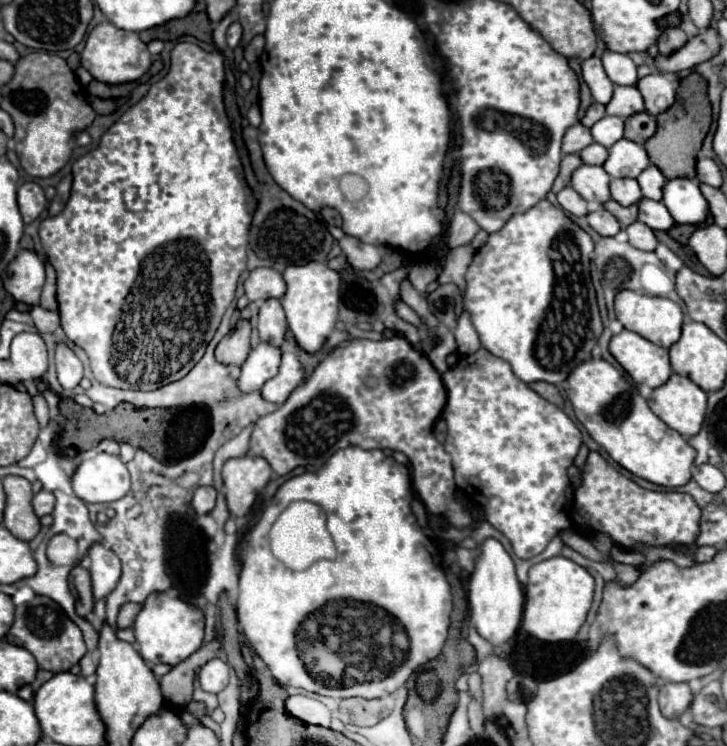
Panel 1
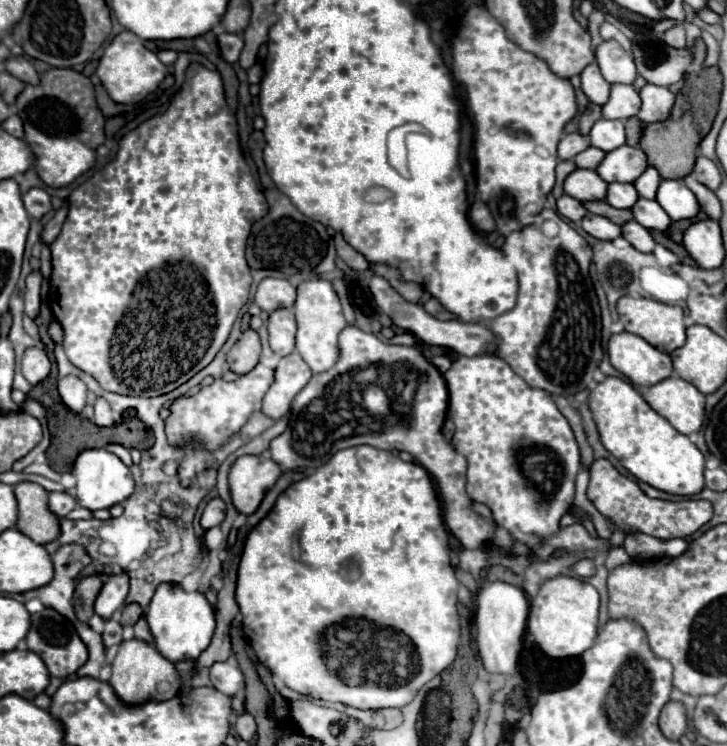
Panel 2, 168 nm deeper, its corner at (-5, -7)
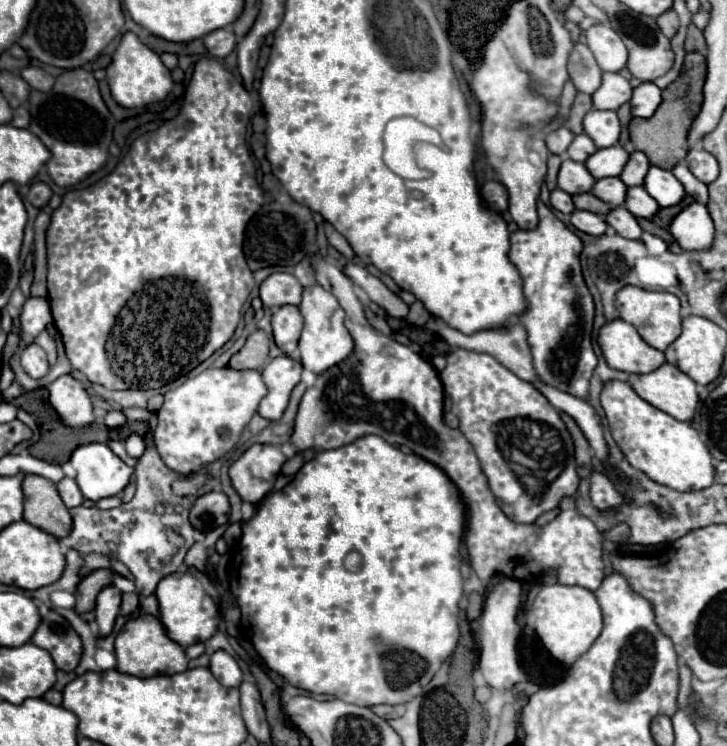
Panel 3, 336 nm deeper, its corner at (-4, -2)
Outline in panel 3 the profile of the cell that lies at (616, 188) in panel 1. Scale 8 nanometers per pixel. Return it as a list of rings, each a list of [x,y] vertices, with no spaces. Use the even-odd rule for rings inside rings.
[[[605,177],[605,179],[597,179],[591,193],[605,201],[609,207],[619,207],[625,203],[625,195],[627,195],[627,187],[625,183],[621,183],[619,177]]]

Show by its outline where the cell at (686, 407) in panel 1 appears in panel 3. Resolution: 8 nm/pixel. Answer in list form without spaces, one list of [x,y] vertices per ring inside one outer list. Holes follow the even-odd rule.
[[[663,363],[651,373],[635,375],[635,393],[653,407],[679,421],[691,421],[697,407],[697,385],[671,363]]]

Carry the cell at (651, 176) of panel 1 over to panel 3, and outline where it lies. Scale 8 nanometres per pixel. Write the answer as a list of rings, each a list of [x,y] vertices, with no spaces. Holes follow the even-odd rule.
[[[631,151],[629,153],[629,161],[627,165],[623,167],[619,179],[627,185],[627,187],[633,187],[633,185],[643,185],[643,179],[649,171],[649,161],[645,157],[645,153],[641,151]]]

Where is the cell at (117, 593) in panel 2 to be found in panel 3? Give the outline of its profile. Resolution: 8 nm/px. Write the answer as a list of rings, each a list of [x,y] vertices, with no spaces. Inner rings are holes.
[[[113,585],[105,587],[99,597],[97,597],[97,625],[99,625],[99,637],[107,637],[113,631],[115,617],[119,615],[119,605],[121,605],[121,591]]]

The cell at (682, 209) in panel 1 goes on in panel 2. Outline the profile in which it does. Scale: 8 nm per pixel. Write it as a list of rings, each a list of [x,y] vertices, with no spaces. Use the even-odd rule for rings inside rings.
[[[662,180],[656,202],[672,220],[690,220],[696,218],[696,214],[700,212],[700,204],[694,192],[690,192],[690,188],[682,184],[682,180]]]

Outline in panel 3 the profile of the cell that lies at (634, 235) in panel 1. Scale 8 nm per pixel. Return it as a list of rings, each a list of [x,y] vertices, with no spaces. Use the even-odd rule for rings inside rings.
[[[623,205],[611,209],[607,213],[605,221],[607,221],[607,225],[611,225],[625,239],[641,239],[641,235],[643,235],[643,229],[639,227],[637,219]]]

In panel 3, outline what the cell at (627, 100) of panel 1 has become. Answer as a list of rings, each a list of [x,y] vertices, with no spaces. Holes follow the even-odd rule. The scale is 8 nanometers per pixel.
[[[603,73],[601,87],[591,95],[595,109],[619,109],[631,99],[631,85],[619,73]]]

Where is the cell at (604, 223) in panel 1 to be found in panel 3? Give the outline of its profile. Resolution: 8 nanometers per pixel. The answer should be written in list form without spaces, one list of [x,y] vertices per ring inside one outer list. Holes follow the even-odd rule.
[[[575,209],[571,213],[571,225],[589,235],[603,235],[607,229],[607,223],[603,217],[595,215],[591,211],[579,211],[579,209]]]

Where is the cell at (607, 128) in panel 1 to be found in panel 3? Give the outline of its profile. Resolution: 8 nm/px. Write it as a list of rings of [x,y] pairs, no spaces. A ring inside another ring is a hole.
[[[591,109],[583,117],[583,129],[599,149],[605,149],[605,147],[613,147],[619,141],[621,125],[615,111]]]

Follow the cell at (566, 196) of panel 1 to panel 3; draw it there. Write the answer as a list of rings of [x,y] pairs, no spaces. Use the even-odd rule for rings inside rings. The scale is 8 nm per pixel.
[[[553,189],[551,191],[551,207],[557,209],[557,211],[567,211],[567,213],[575,211],[571,195],[565,193],[565,191],[561,191],[561,189]]]

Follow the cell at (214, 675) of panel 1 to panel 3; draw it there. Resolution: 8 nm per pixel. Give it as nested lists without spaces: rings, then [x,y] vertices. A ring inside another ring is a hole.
[[[215,651],[211,655],[209,669],[217,677],[217,681],[225,687],[239,687],[243,681],[243,673],[241,673],[237,661],[227,651]]]

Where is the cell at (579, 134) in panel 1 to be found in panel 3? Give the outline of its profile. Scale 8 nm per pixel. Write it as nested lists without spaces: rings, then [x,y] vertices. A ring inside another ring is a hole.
[[[559,127],[551,133],[547,133],[547,137],[545,137],[547,149],[555,155],[563,155],[567,151],[567,147],[571,145],[571,141],[573,141],[573,133],[567,127]]]

